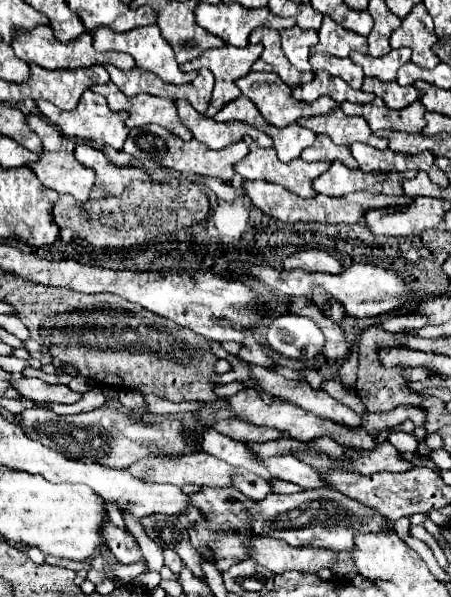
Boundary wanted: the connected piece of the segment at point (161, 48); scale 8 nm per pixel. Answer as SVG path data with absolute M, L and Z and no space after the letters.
M149 25L149 27L141 27L141 29L131 29L127 33L115 33L107 27L101 27L97 31L91 33L93 39L95 39L95 49L97 51L121 51L121 53L129 53L137 67L139 69L145 69L145 71L151 71L155 73L159 79L163 79L165 83L173 83L173 85L183 85L183 83L189 83L197 77L197 71L191 71L191 73L185 73L179 69L177 61L175 61L175 53L173 49L167 45L167 41L161 37L159 33L159 27L157 25Z

